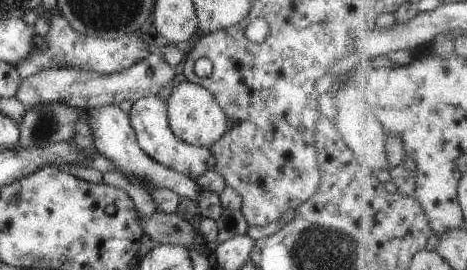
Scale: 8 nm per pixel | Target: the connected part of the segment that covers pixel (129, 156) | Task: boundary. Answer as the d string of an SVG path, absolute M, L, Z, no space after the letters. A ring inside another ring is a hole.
M118 105L93 107L87 112L89 114L90 126L92 127L92 146L98 153L105 155L114 164L117 172L125 174L127 178L133 177L149 193L153 189L168 188L175 192L180 199L189 198L189 200L197 202L201 189L195 184L195 181L187 175L182 175L180 172L167 168L156 160L149 158L137 144L128 114L121 111Z

